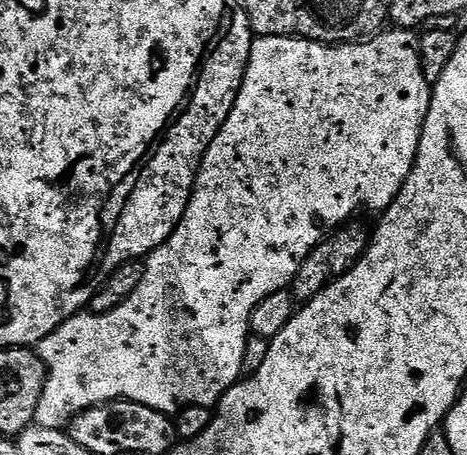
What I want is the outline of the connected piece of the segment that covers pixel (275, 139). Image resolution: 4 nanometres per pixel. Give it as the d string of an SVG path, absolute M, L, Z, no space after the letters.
M394 26L391 29L391 32L382 30L353 44L317 44L314 40L299 40L296 36L260 36L251 43L240 94L224 126L220 126L216 138L204 154L198 177L194 179L194 193L184 210L184 218L178 223L173 234L157 250L145 257L146 269L144 278L140 278L140 286L136 286L130 297L120 302L120 306L116 306L111 312L97 316L95 312L83 310L71 320L64 321L56 331L48 334L36 345L38 357L46 363L44 394L34 415L34 424L37 427L65 429L76 414L95 408L98 404L108 404L112 400L140 402L144 406L152 406L152 410L167 414L177 414L183 408L192 406L213 409L222 401L226 391L243 379L246 343L252 340L252 310L256 310L256 306L260 306L260 302L264 302L268 294L289 289L304 258L308 258L314 247L322 243L327 236L337 232L347 222L353 221L362 204L375 214L385 212L386 207L400 194L408 174L414 168L418 143L430 109L432 85L424 78L422 55L418 53L419 37L404 28Z

